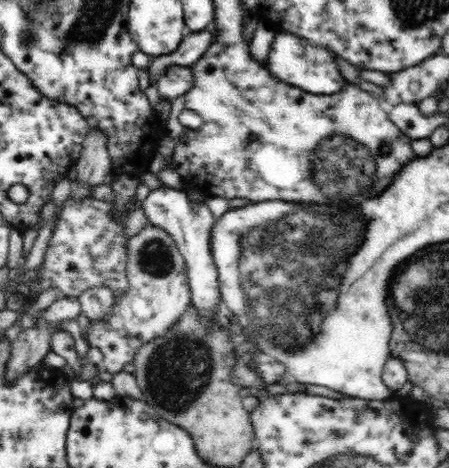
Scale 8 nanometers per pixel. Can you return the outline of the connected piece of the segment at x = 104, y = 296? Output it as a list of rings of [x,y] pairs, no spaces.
[[[106,285],[95,286],[80,293],[78,297],[83,314],[91,322],[106,322],[112,314],[114,291]]]

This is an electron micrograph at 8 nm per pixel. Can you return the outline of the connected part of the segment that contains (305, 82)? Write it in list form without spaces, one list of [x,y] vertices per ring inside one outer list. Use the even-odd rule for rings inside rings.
[[[279,32],[276,34],[266,63],[268,72],[274,78],[290,86],[301,88],[310,94],[337,93],[348,84],[341,75],[332,52],[292,33]]]

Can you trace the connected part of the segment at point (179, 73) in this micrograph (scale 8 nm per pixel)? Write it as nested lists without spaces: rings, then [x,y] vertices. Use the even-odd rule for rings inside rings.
[[[168,66],[156,79],[156,86],[161,98],[168,100],[188,92],[194,82],[191,66]]]

